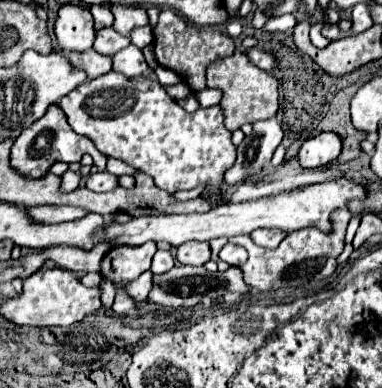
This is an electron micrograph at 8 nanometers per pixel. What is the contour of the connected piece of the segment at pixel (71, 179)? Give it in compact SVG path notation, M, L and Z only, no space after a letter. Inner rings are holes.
M68 169L61 177L61 190L63 192L71 192L79 187L79 175Z

